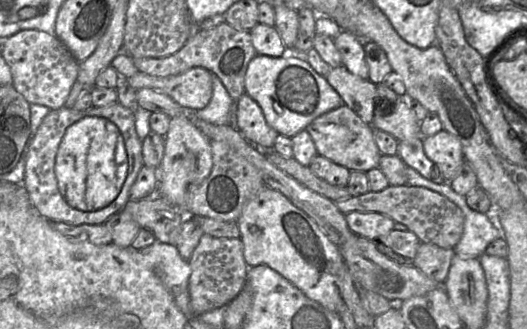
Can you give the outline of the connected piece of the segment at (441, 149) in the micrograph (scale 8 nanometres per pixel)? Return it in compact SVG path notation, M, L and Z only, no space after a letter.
M443 129L423 137L423 150L437 166L445 182L450 182L459 173L465 161L460 142Z

